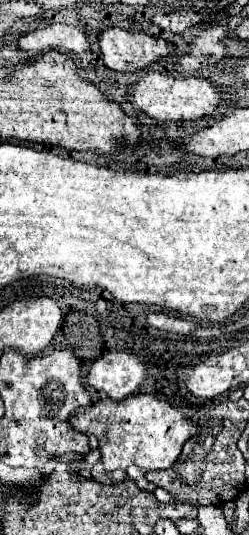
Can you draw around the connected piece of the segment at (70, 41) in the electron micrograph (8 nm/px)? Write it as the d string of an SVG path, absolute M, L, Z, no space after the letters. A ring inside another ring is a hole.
M54 23L43 29L24 34L16 42L16 46L24 51L64 51L64 53L86 53L88 41L84 33L73 25Z

